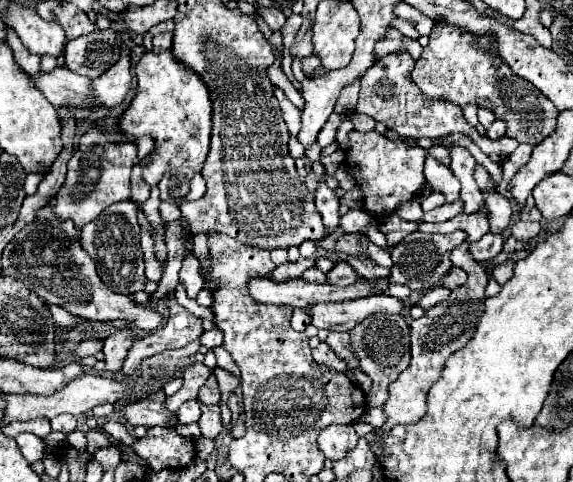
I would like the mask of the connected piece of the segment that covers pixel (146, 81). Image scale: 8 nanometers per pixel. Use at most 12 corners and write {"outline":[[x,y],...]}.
{"outline":[[171,50],[143,54],[119,126],[157,144],[143,170],[201,170],[211,94]]}

